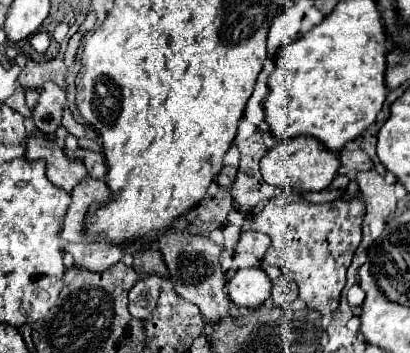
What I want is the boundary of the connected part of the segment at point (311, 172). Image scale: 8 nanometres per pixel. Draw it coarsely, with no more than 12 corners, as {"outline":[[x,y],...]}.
{"outline":[[313,136],[279,142],[261,160],[267,184],[321,192],[335,152]]}

